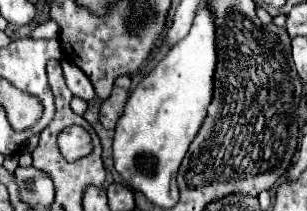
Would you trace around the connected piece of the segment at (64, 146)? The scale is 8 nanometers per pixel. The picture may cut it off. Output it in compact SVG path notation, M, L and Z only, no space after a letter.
M72 125L59 132L57 136L59 150L65 160L75 162L83 156L87 156L93 150L93 140L90 134L81 126Z

